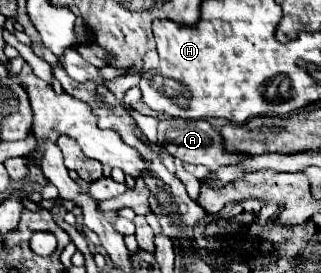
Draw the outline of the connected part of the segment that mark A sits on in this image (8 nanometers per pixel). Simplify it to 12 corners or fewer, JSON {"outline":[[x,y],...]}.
{"outline":[[162,120],[160,140],[174,158],[210,172],[250,154],[226,150],[206,120]]}

